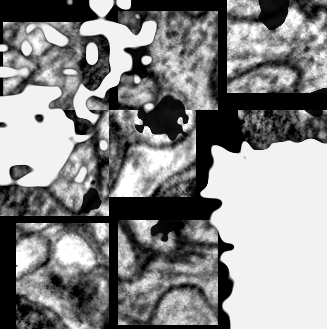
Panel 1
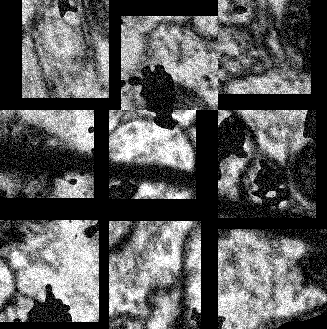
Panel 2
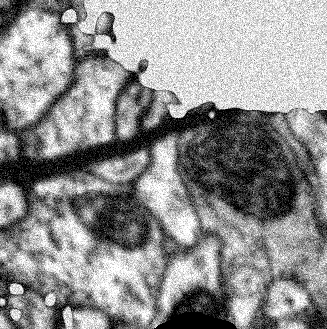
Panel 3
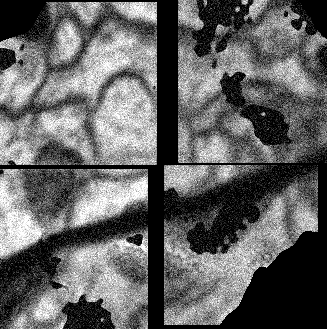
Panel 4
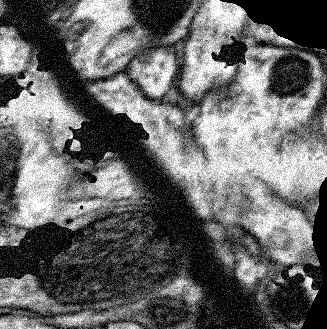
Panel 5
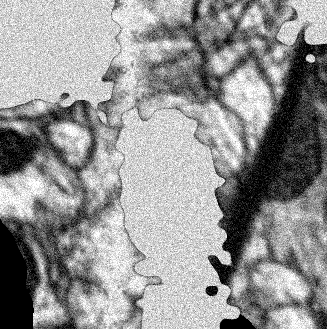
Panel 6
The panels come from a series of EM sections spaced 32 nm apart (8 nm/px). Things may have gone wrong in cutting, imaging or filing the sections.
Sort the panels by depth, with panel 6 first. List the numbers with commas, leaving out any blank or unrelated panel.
6, 5, 4, 3, 2, 1

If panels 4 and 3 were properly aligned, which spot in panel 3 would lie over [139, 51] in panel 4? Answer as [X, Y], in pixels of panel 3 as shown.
[62, 136]

